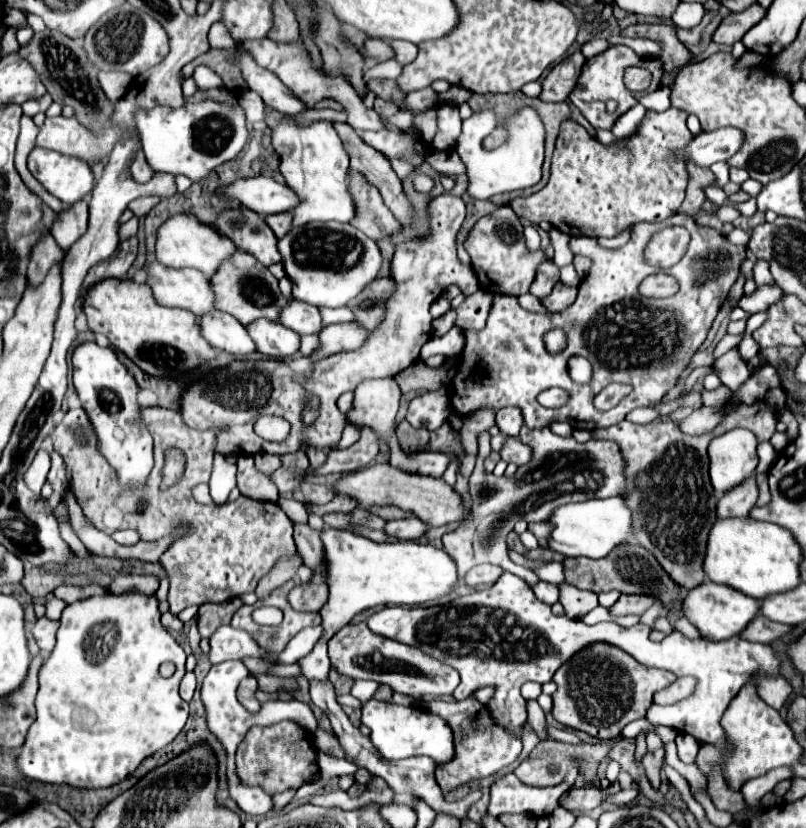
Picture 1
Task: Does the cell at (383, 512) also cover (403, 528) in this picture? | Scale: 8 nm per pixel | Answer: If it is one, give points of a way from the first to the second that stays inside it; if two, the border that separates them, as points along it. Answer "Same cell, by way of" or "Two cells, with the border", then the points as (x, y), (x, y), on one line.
Two cells, with the border (386, 522), (390, 520), (397, 520), (414, 516)

